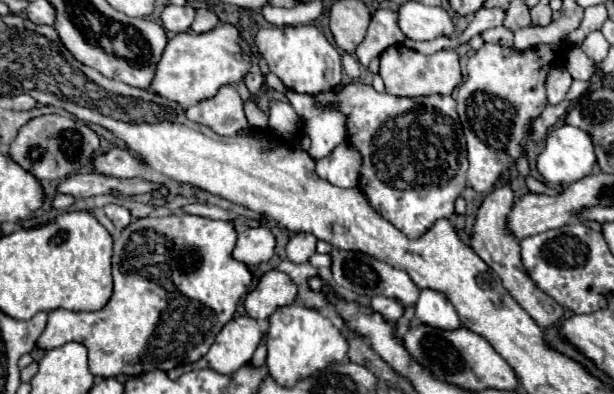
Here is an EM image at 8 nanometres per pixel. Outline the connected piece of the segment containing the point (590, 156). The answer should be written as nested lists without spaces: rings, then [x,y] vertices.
[[[560,126],[556,130],[552,130],[546,138],[546,148],[542,150],[542,154],[538,156],[538,172],[550,182],[550,184],[572,184],[588,174],[594,172],[596,168],[596,154],[594,154],[594,144],[592,138],[588,136],[588,132],[576,128],[576,126]]]

